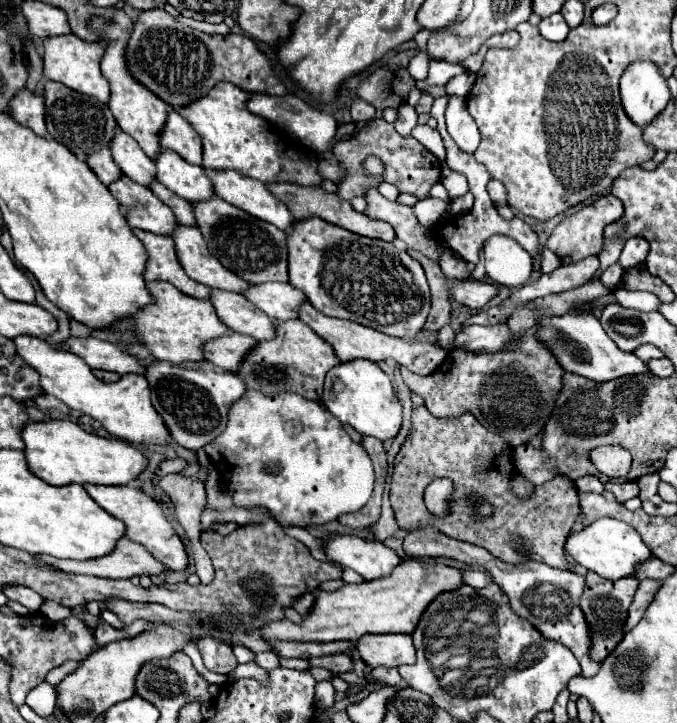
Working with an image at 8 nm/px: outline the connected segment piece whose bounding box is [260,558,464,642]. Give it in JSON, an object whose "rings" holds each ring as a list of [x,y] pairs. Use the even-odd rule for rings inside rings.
{"rings":[[[404,560],[392,574],[372,580],[372,582],[362,582],[362,584],[344,584],[336,592],[320,592],[316,598],[316,604],[312,612],[302,620],[302,624],[294,624],[290,620],[280,620],[266,624],[260,634],[262,638],[270,640],[302,640],[302,642],[338,642],[338,640],[350,640],[356,642],[364,634],[390,634],[390,632],[402,632],[402,634],[412,634],[418,626],[418,620],[422,612],[428,608],[428,604],[440,596],[442,592],[452,592],[464,586],[462,580],[462,570],[438,562],[424,562],[424,560]]]}

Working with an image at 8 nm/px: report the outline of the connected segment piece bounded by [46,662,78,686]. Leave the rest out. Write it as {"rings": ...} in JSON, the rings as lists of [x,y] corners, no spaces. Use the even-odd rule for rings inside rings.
{"rings":[[[66,662],[66,664],[62,664],[62,666],[54,668],[54,670],[50,670],[50,672],[46,674],[46,682],[52,684],[52,686],[56,686],[56,684],[66,676],[66,672],[70,672],[70,670],[76,668],[76,666],[78,666],[78,662]]]}

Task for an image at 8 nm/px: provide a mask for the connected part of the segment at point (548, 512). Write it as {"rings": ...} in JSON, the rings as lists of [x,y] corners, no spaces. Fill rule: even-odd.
{"rings":[[[424,406],[412,412],[412,434],[396,456],[390,504],[396,514],[396,522],[402,530],[416,528],[416,524],[436,524],[446,536],[464,540],[486,548],[492,556],[508,564],[522,564],[528,560],[544,562],[552,568],[570,570],[564,556],[564,540],[570,528],[578,520],[578,492],[572,480],[556,476],[556,480],[544,482],[536,488],[532,500],[520,500],[508,492],[508,480],[512,480],[512,450],[504,440],[488,432],[470,412],[458,418],[434,418]],[[436,478],[450,478],[454,482],[454,494],[448,516],[434,516],[424,504],[424,488]],[[468,494],[478,494],[494,506],[494,516],[480,520],[466,502]]]}

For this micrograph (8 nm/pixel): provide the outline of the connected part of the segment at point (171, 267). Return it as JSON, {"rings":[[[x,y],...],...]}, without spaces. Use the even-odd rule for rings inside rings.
{"rings":[[[134,230],[134,234],[142,240],[146,252],[148,252],[148,264],[146,264],[146,274],[144,274],[148,282],[154,282],[154,280],[170,282],[180,292],[184,292],[192,298],[210,300],[210,288],[188,278],[188,274],[180,266],[172,238],[152,236],[152,232],[140,232],[140,230]]]}

